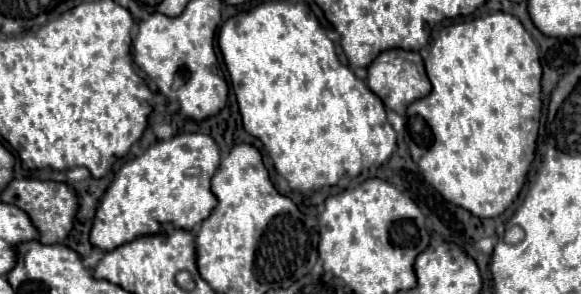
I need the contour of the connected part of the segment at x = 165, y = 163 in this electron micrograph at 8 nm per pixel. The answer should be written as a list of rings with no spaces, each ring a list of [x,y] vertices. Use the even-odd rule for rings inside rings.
[[[177,134],[169,140],[155,142],[149,150],[135,157],[135,160],[121,166],[115,174],[111,186],[101,198],[97,208],[93,228],[91,228],[91,244],[109,252],[121,244],[127,244],[143,234],[157,234],[171,228],[193,230],[197,228],[217,206],[217,198],[211,192],[211,176],[219,168],[219,146],[211,136],[205,134]]]

